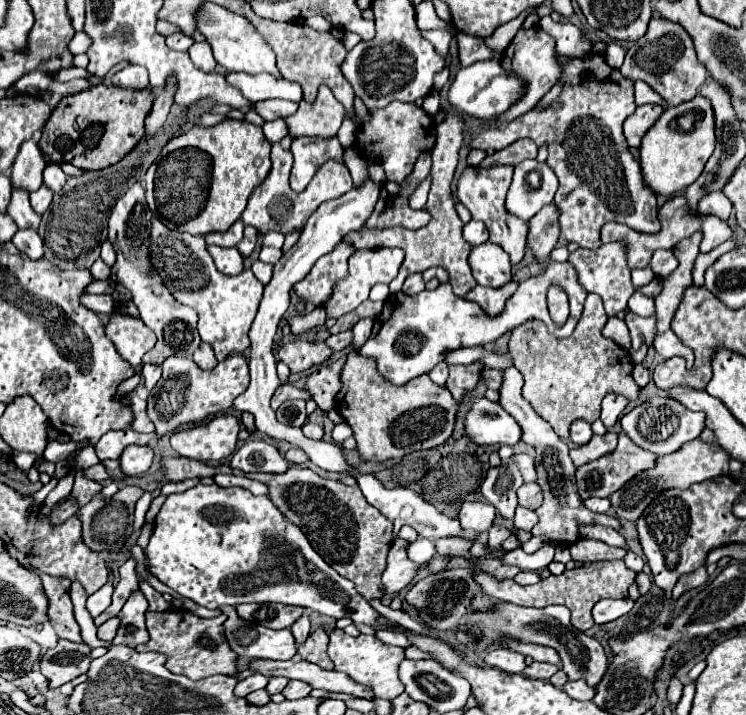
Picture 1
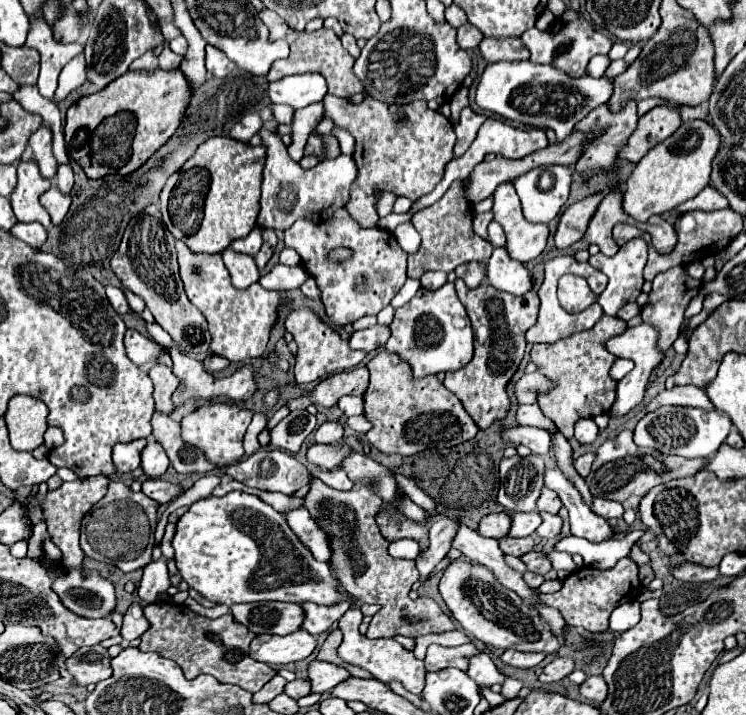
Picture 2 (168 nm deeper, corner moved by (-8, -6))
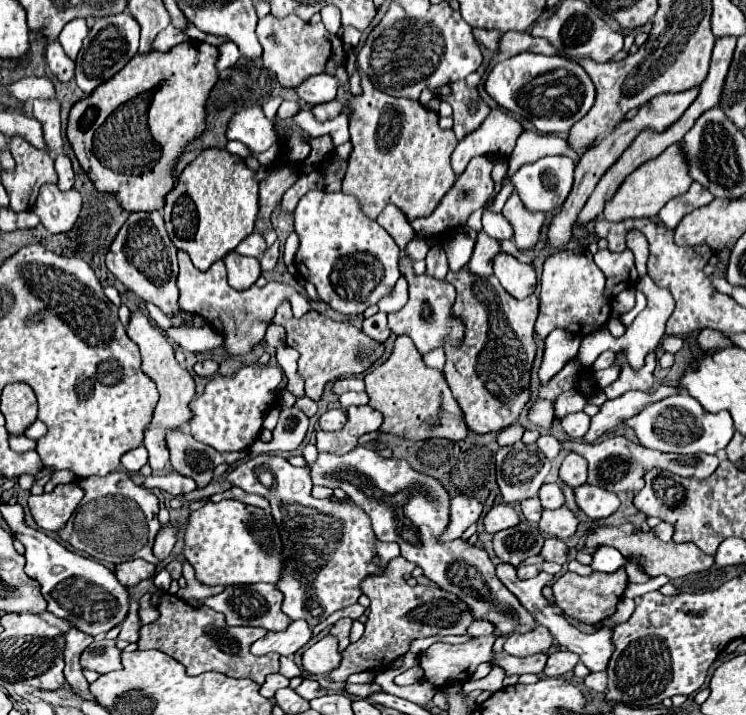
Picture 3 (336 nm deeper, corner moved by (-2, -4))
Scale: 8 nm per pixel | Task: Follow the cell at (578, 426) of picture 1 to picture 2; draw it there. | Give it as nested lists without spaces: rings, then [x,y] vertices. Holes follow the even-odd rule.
[[[583,419],[583,421],[575,423],[575,439],[583,445],[593,443],[597,439],[597,433],[599,433],[599,429],[593,419]]]

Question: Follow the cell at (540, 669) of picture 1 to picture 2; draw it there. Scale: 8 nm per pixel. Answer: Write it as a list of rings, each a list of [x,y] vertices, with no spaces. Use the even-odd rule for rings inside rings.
[[[555,657],[551,663],[543,667],[543,673],[539,675],[541,683],[555,683],[567,677],[573,671],[573,659],[569,657]]]

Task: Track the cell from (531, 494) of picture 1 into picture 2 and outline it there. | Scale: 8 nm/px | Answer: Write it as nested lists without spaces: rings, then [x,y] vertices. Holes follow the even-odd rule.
[[[543,487],[541,495],[539,495],[539,499],[537,499],[537,509],[539,509],[539,511],[557,513],[557,511],[559,511],[559,507],[561,507],[561,501],[559,501],[557,493],[555,493],[555,491],[551,491],[551,489],[547,489],[547,487]]]

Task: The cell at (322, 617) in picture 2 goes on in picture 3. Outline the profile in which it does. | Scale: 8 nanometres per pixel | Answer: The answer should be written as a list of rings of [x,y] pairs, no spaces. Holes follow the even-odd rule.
[[[257,455],[251,457],[249,461],[237,465],[227,473],[227,479],[235,483],[237,487],[245,489],[247,493],[257,493],[265,497],[271,503],[271,515],[277,523],[281,543],[283,543],[283,571],[281,579],[277,581],[277,589],[283,593],[283,613],[295,621],[295,619],[305,619],[311,627],[325,621],[331,613],[345,609],[361,597],[361,581],[369,575],[381,575],[387,567],[387,563],[395,557],[399,557],[399,545],[395,543],[383,543],[375,537],[371,519],[367,513],[355,505],[353,501],[329,501],[329,499],[315,499],[311,495],[311,477],[307,473],[307,467],[293,467],[289,465],[287,459],[279,455]],[[263,471],[269,471],[275,477],[275,487],[265,487],[259,481],[259,475]]]

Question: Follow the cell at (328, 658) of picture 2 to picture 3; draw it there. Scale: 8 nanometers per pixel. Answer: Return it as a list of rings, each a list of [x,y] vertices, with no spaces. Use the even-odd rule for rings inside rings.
[[[339,619],[333,627],[331,627],[331,635],[335,635],[339,639],[339,651],[343,651],[349,645],[349,631],[351,631],[353,621],[351,619]]]

